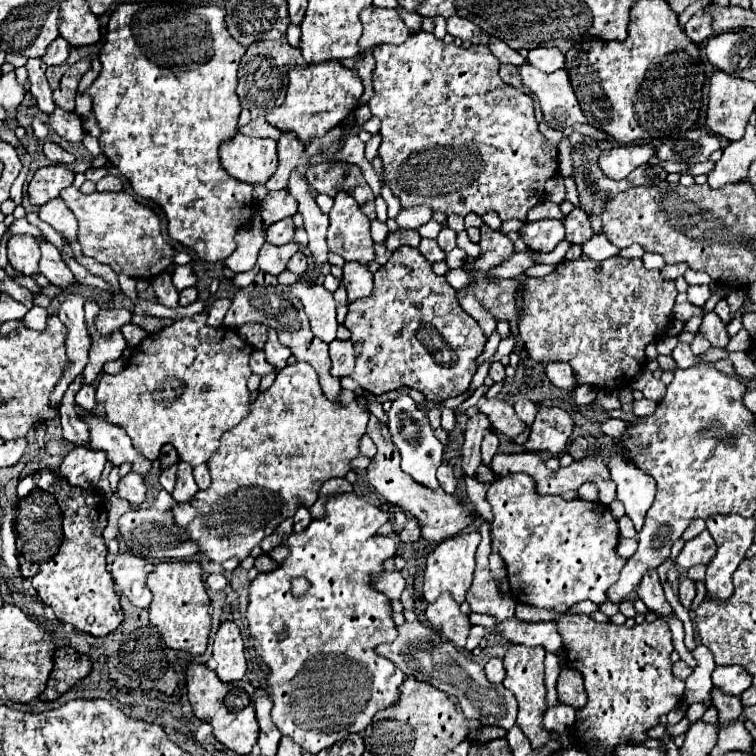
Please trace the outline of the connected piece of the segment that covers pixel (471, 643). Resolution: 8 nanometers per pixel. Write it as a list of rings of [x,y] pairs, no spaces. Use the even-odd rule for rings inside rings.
[[[472,625],[470,627],[470,635],[468,635],[468,641],[466,641],[466,651],[468,653],[472,653],[476,647],[478,647],[478,643],[482,641],[482,637],[488,633],[490,629],[486,629],[486,627],[478,627],[478,625]]]

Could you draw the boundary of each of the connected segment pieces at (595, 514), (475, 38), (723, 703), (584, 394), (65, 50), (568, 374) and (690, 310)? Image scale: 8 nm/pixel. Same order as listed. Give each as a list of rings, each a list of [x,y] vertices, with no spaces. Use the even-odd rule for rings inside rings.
[[[518,473],[516,477],[496,477],[488,489],[488,503],[492,505],[496,519],[496,529],[492,529],[492,551],[502,555],[508,571],[510,595],[518,603],[554,609],[560,603],[574,605],[580,601],[592,601],[598,605],[606,601],[606,591],[618,581],[620,571],[626,565],[626,559],[616,551],[620,533],[610,507],[584,499],[564,501],[562,497],[536,495],[536,483],[524,473]]]
[[[448,17],[446,19],[446,25],[448,25],[448,33],[454,35],[454,37],[462,37],[464,41],[470,39],[472,43],[480,43],[482,41],[482,35],[486,35],[484,31],[480,31],[480,27],[476,27],[472,21],[464,19],[464,17]]]
[[[714,687],[714,691],[712,691],[712,703],[718,709],[718,727],[728,725],[728,723],[732,723],[732,721],[742,717],[740,697],[724,695],[722,691],[716,691],[716,687]]]
[[[581,385],[575,388],[573,394],[575,397],[573,398],[574,402],[578,406],[588,406],[590,405],[597,396],[598,389],[592,385]]]
[[[58,37],[50,43],[50,47],[48,47],[46,55],[42,57],[42,61],[46,65],[62,65],[68,59],[68,55],[70,55],[70,43],[66,39]]]
[[[542,363],[546,367],[546,375],[548,379],[556,385],[556,387],[576,387],[576,377],[572,375],[572,369],[568,367],[568,363]]]
[[[688,301],[682,303],[682,305],[674,305],[674,309],[672,309],[672,317],[680,319],[680,321],[688,321],[694,315],[702,315],[702,309],[692,305],[692,303],[688,303]]]

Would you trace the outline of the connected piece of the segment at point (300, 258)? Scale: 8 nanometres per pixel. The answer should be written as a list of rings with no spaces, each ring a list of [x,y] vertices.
[[[298,251],[298,253],[290,259],[288,269],[290,269],[290,271],[294,271],[296,275],[302,275],[302,273],[306,271],[306,255],[304,255],[302,251]]]

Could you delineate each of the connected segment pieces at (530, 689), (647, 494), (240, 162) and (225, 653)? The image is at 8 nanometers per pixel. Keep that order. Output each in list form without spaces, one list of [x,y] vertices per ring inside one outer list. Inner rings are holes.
[[[510,645],[506,657],[504,657],[504,667],[506,667],[506,679],[504,687],[510,689],[516,699],[518,699],[518,727],[524,731],[524,735],[530,739],[532,749],[540,749],[548,743],[552,737],[550,731],[542,727],[542,717],[548,709],[546,705],[546,685],[544,685],[544,649],[540,647],[524,647],[524,645]]]
[[[620,445],[610,447],[610,475],[612,481],[618,485],[618,499],[626,507],[626,515],[634,521],[636,531],[642,529],[646,511],[650,509],[656,493],[656,483],[646,473],[640,473],[634,465],[630,465],[624,457]]]
[[[236,135],[220,147],[220,163],[228,175],[246,183],[266,183],[278,165],[276,141]]]
[[[224,621],[214,639],[214,659],[216,675],[222,683],[240,681],[246,675],[246,655],[244,641],[238,627],[232,621]]]

